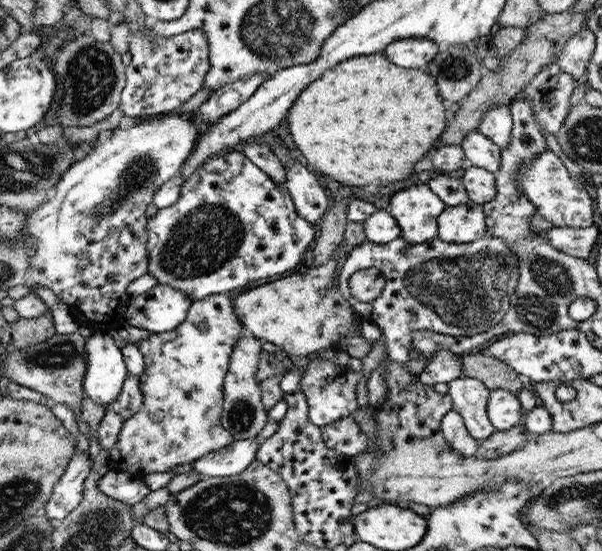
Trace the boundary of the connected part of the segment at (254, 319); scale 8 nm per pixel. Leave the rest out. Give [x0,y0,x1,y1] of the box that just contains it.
[232,258,357,357]

